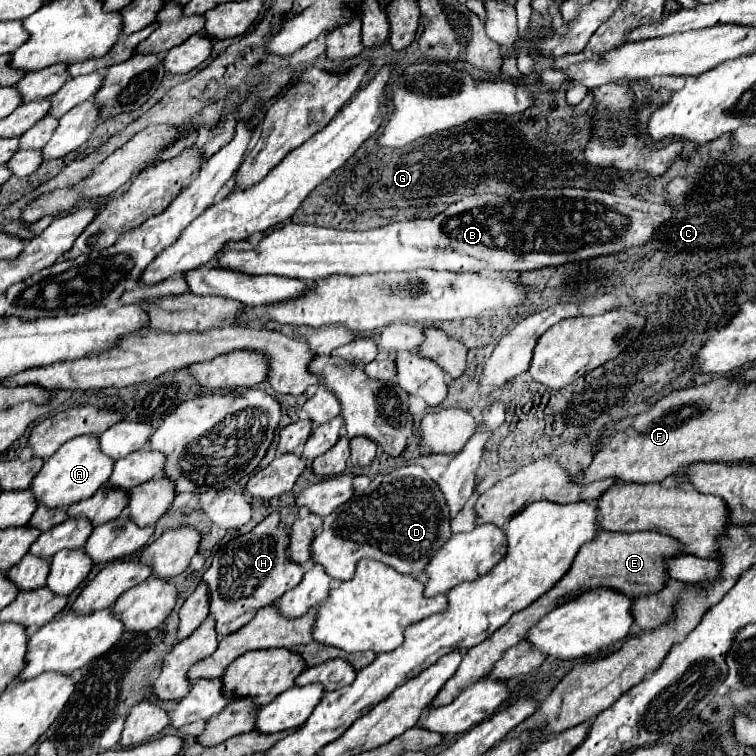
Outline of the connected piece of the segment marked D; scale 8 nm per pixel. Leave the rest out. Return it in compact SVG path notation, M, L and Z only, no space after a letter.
M405 465L387 475L379 475L369 483L365 493L355 495L353 499L337 507L331 515L323 517L321 533L315 531L311 543L311 561L321 565L325 573L337 581L351 579L351 575L355 573L355 563L363 557L387 563L399 573L423 571L431 555L439 547L443 547L443 543L451 537L451 527L449 527L451 519L447 515L445 505L447 503L443 503L443 493L435 485L435 481L427 475L427 471L419 465Z

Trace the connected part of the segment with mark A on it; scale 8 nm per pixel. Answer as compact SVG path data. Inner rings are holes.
M97 435L75 437L75 439L67 441L65 445L61 445L61 449L45 461L43 469L33 479L31 489L37 497L37 501L45 507L69 507L71 503L91 497L99 487L103 487L109 481L113 463L115 461L101 451Z

